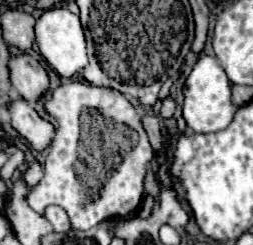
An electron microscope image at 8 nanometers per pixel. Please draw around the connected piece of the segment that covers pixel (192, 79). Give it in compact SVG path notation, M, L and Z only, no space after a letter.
M199 56L199 62L195 64L193 72L185 80L185 102L183 102L183 118L187 126L197 134L209 134L225 130L237 112L237 106L231 98L231 82L225 76L225 70L217 64L211 56Z

